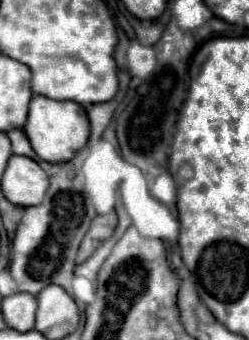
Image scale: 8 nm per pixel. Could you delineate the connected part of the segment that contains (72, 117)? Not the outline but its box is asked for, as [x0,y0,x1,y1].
[23,96,89,162]

